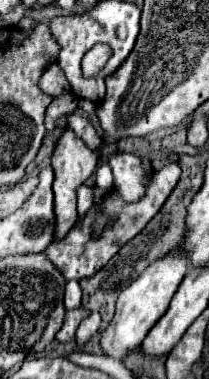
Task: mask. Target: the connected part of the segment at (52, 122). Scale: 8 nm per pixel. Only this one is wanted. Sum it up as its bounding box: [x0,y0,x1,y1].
[44,94,78,134]

